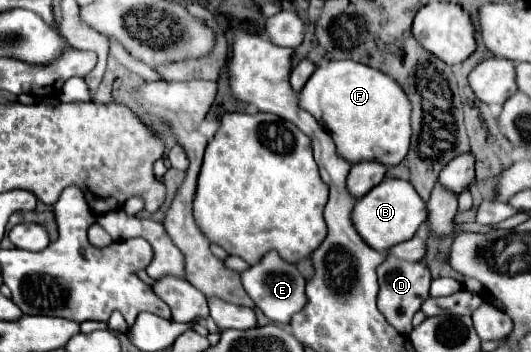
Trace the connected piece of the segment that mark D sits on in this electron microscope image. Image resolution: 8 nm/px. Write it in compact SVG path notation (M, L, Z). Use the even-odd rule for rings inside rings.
M386 257L386 261L378 267L378 309L386 317L386 321L402 335L408 335L412 331L412 317L422 307L422 303L428 299L430 289L430 271L424 263L404 263L400 259Z

